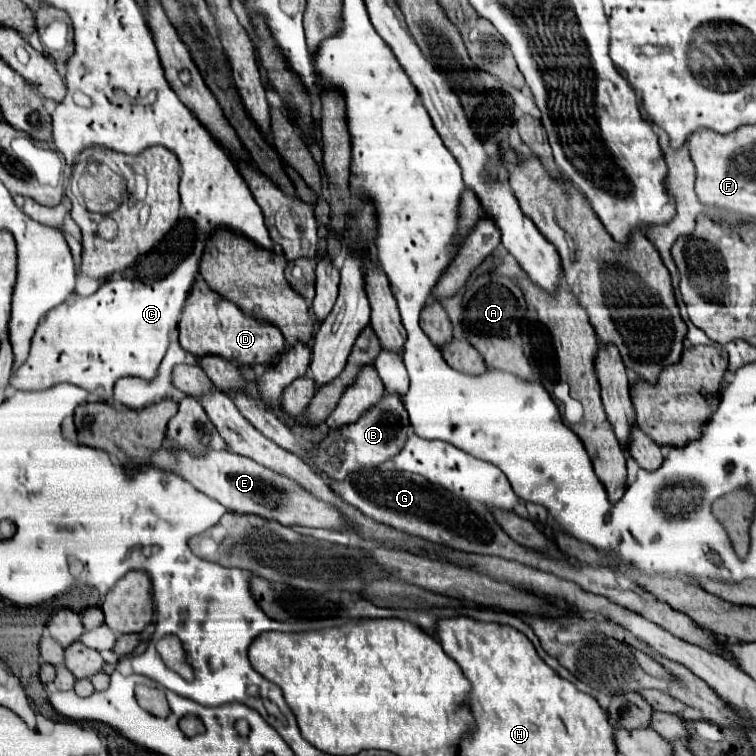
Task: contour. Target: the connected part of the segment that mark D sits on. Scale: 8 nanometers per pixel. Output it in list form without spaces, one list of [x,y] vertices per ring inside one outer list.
[[[200,276],[196,278],[186,298],[178,330],[180,330],[180,346],[186,352],[192,352],[194,356],[216,354],[226,360],[236,360],[244,364],[274,362],[286,346],[282,332],[274,324],[252,318],[250,314],[240,310],[236,304],[232,304],[230,300],[214,292]]]

